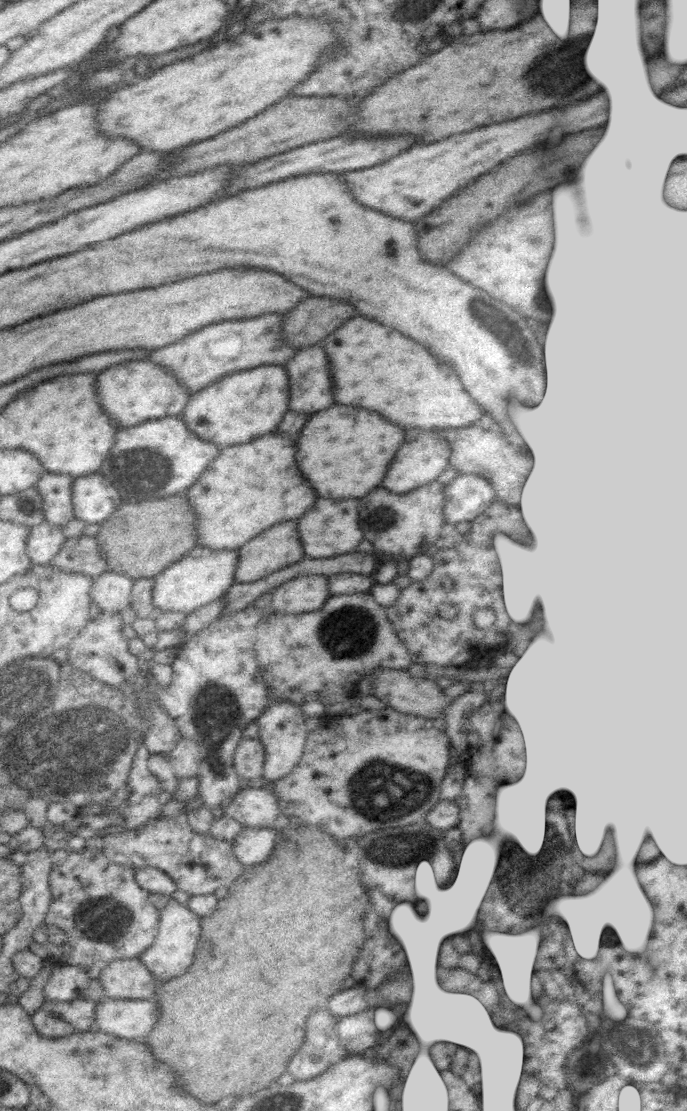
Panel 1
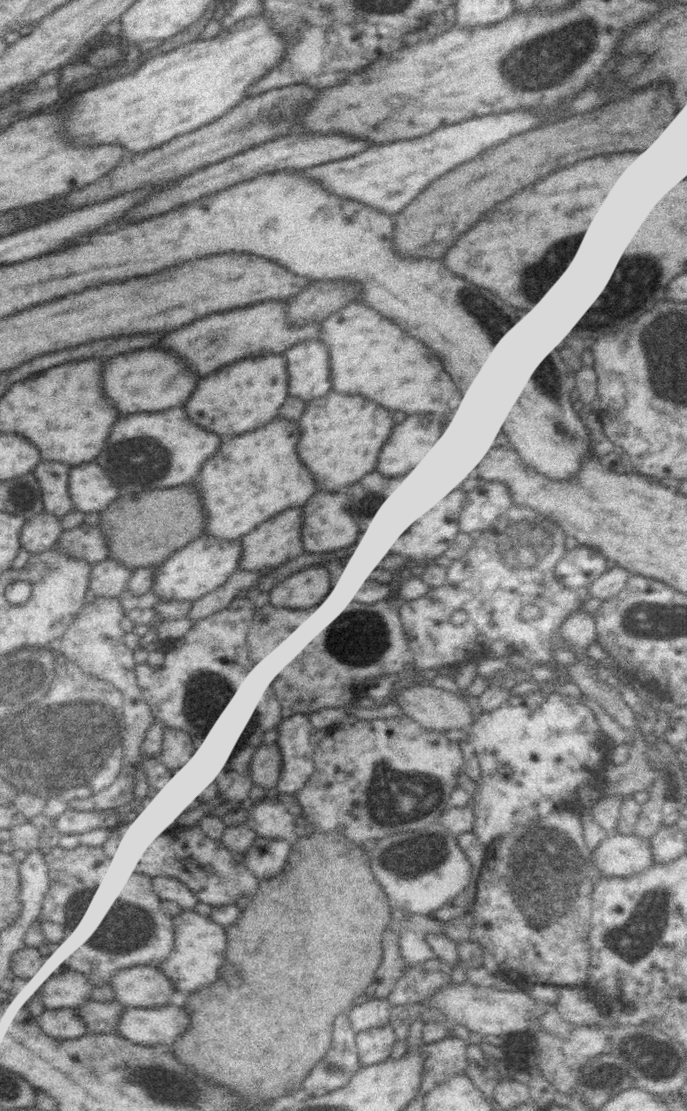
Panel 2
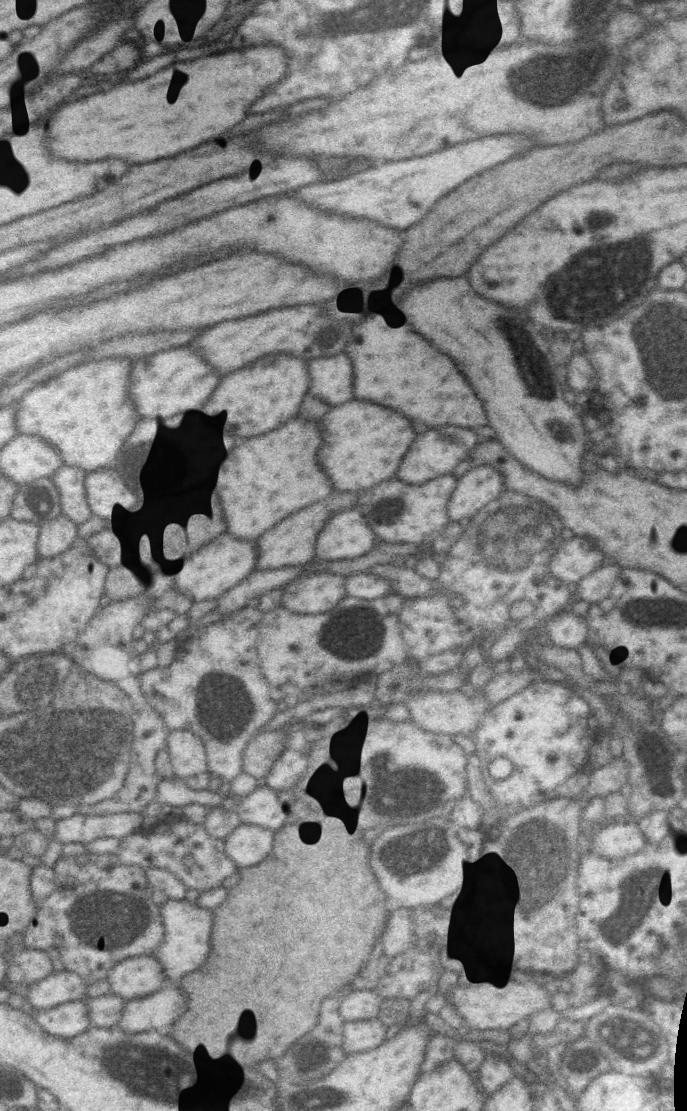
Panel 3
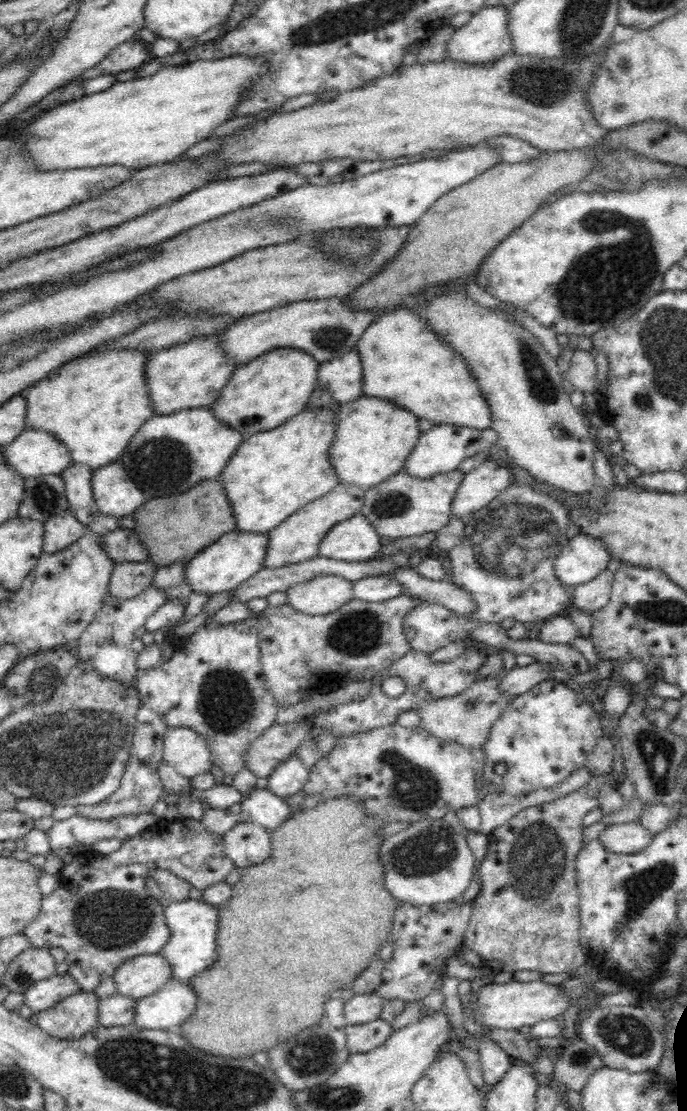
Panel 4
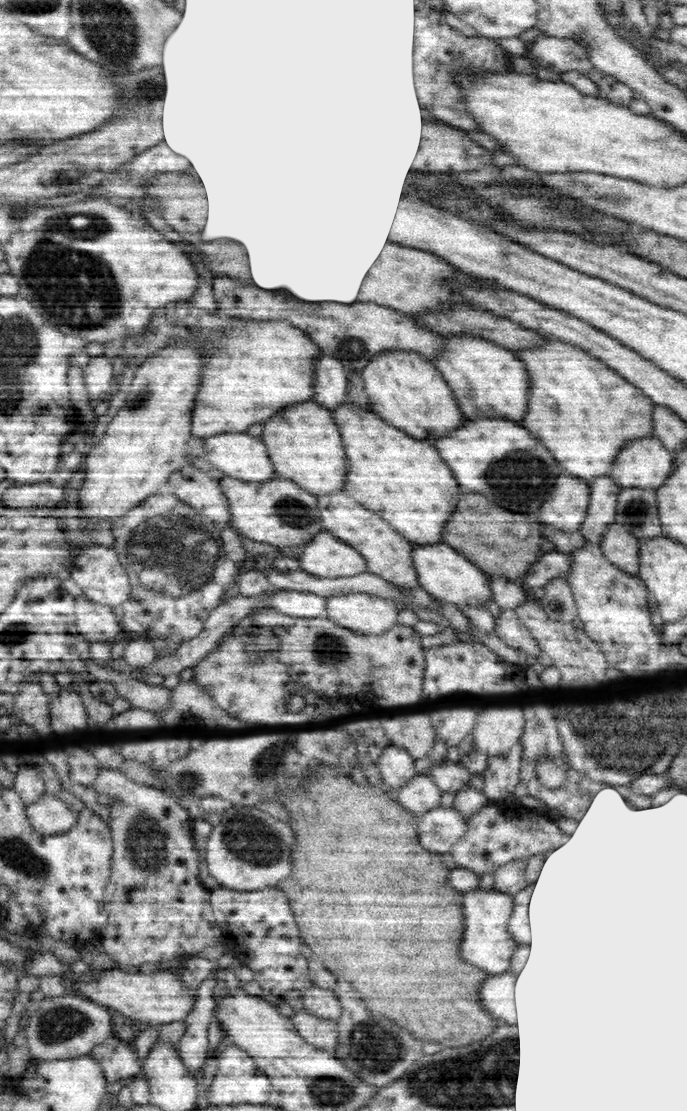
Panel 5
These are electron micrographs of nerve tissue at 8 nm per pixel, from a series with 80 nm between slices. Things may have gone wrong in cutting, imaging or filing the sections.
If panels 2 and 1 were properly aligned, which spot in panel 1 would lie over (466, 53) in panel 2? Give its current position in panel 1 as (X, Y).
(481, 65)

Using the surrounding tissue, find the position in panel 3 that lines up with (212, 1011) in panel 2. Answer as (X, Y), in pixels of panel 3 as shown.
(192, 996)

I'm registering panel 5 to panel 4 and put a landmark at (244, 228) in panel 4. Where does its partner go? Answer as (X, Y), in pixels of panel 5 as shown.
(442, 232)

